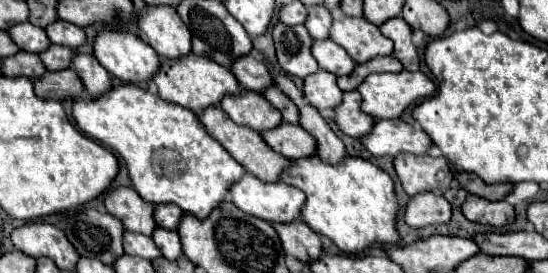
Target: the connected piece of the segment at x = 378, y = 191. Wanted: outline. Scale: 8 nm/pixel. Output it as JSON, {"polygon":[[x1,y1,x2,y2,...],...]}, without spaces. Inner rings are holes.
{"polygon":[[351,155,335,167,323,163,319,157,299,159,299,161,293,161,293,165,289,169,285,169,283,181,305,191,307,201,305,201,305,207,301,211,303,221,315,233,329,237,345,255,363,255,373,245,397,245,397,243,401,243,401,235,397,231,397,215,399,215,401,207,399,207,399,201,395,195,393,181,383,169,375,167,373,163,369,163,361,157,351,157]]}

